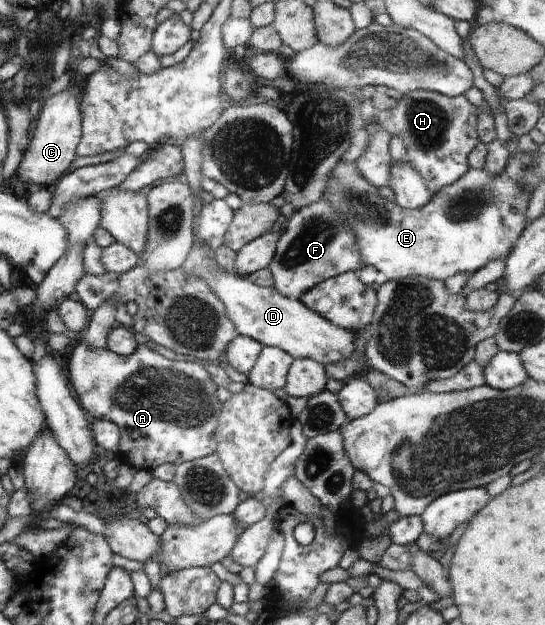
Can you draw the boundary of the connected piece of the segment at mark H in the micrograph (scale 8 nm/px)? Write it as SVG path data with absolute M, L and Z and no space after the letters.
M425 89L404 92L392 110L380 110L374 114L390 136L400 137L406 148L404 159L414 166L431 194L438 194L460 179L469 169L467 161L472 149L481 141L477 131L479 108L461 95L450 98Z

